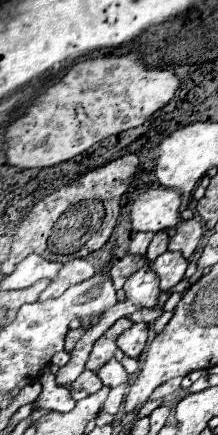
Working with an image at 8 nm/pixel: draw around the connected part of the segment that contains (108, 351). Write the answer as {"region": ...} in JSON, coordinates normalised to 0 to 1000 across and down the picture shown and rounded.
{"region":[[[578,729],[541,733],[541,738],[431,789],[422,811],[413,811],[404,830],[394,830],[394,848],[450,853],[468,839],[486,839],[486,834],[523,821],[523,811],[532,811],[532,802],[541,802],[541,798],[532,798],[532,775],[541,775],[550,766],[569,766],[596,747],[606,747],[596,733],[578,733]]]}

